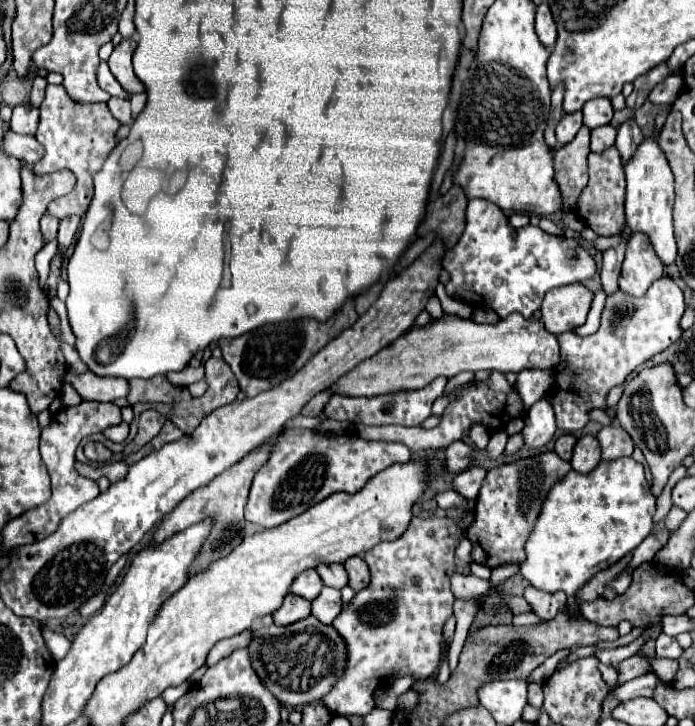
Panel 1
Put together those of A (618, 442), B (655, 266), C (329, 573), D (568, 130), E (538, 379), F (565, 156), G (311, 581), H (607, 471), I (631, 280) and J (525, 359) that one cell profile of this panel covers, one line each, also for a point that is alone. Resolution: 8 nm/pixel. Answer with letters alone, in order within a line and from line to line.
A
B I
C
D
E
F
G
H
J

